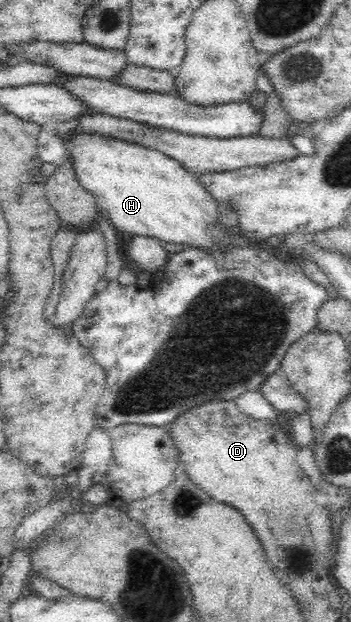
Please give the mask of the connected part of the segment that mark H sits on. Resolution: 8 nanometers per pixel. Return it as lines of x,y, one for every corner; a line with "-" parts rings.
73,133
69,137
71,143
72,167
81,187
95,196
97,205
105,211
109,221
117,231
129,231
134,235
157,238
167,243
184,243
193,249
204,251
227,251
229,247
246,244
236,233
236,228
219,228
215,220
219,214
219,205
199,184
198,179
183,165
159,151
127,143
111,137
103,137
95,133

